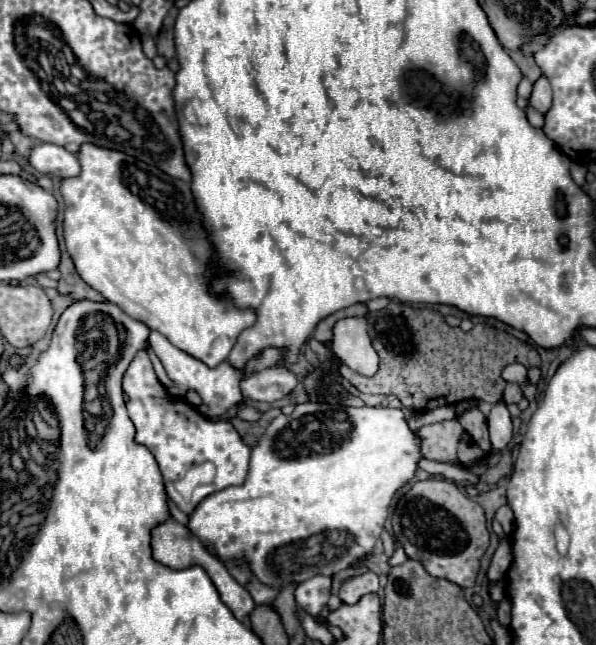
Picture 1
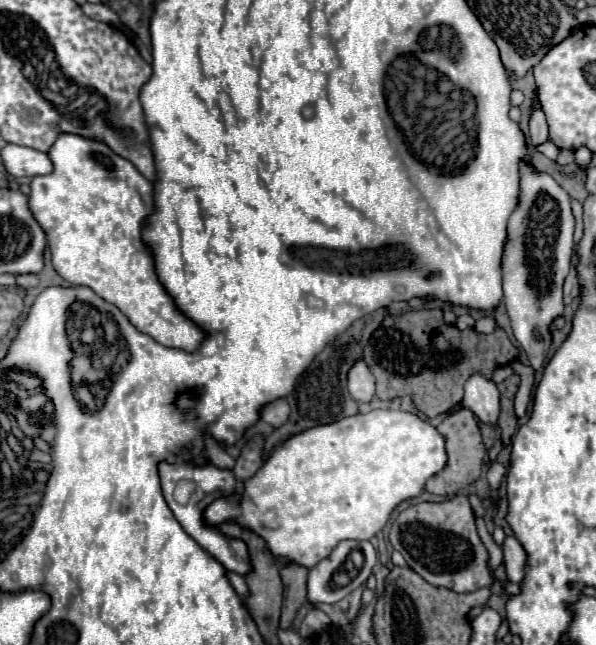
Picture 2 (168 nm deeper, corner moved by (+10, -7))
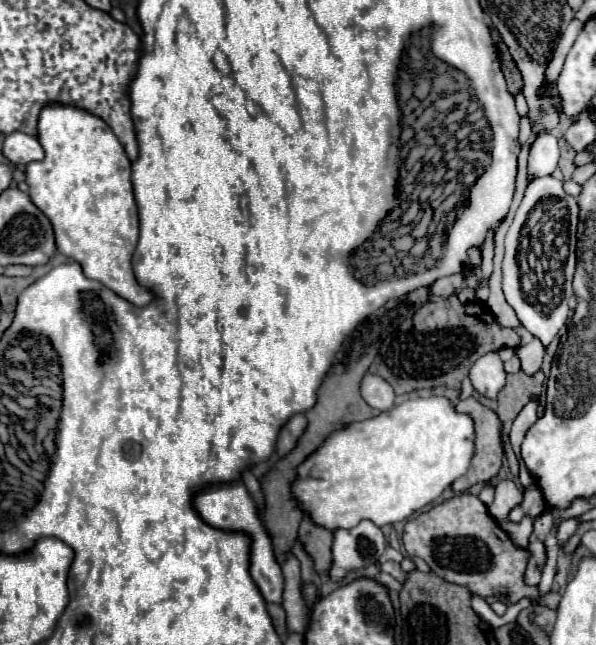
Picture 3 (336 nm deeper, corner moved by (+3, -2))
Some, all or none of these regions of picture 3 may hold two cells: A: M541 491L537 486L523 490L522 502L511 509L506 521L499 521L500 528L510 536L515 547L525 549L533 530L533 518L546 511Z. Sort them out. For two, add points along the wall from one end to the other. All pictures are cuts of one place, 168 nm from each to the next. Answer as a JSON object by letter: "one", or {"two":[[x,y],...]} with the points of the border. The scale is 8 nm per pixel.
{"A":{"two":[[532,518],[525,516],[517,523],[507,520]]}}

